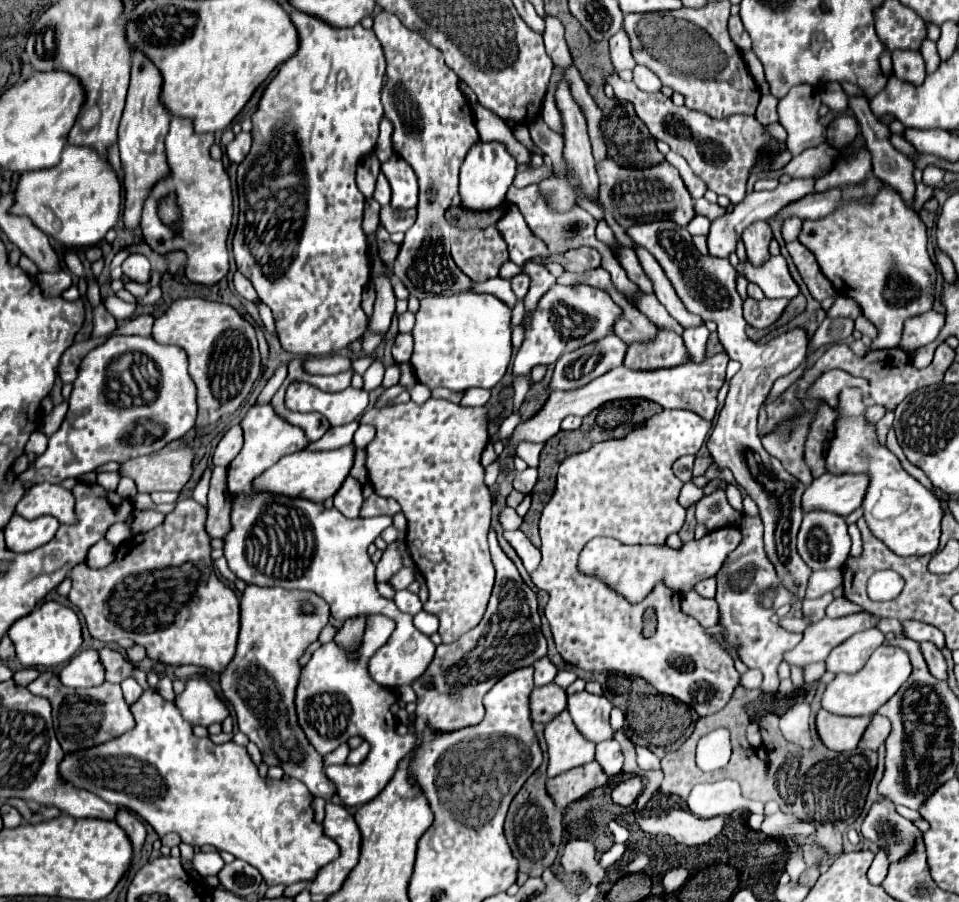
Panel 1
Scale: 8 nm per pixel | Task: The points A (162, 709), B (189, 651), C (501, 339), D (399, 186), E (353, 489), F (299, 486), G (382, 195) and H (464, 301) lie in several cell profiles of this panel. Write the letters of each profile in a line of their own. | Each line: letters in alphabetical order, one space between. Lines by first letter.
A
B
C H
D
E
F
G

